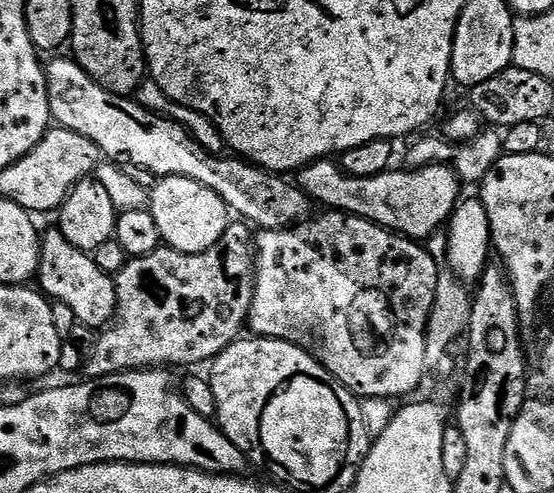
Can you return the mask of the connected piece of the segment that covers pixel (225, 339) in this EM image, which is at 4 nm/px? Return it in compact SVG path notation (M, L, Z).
M231 222L227 224L220 242L216 242L216 246L212 246L200 254L184 254L175 248L159 246L156 250L152 250L152 254L144 254L143 256L127 259L126 264L118 271L117 276L114 277L114 289L116 290L116 306L118 307L116 322L101 329L100 336L102 336L102 340L100 338L95 339L88 355L85 357L84 372L89 379L99 380L117 372L132 372L159 366L170 366L166 364L198 364L201 360L206 360L205 362L213 361L214 357L219 356L228 345L243 335L244 325L247 323L250 314L250 303L254 293L251 225L246 222Z

